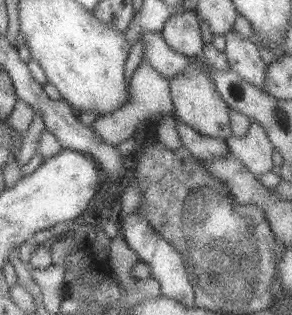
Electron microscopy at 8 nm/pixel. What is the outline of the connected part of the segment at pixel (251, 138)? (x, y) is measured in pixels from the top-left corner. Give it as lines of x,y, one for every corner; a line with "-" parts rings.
252,120
249,122
250,126
244,136
229,136
223,141
232,157
238,159
256,178
260,174
274,171
271,160
272,147
264,129

